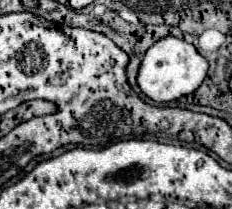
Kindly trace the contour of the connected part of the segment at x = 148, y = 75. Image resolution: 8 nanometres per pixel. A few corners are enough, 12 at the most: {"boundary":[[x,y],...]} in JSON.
{"boundary":[[164,37],[138,71],[156,103],[194,93],[208,61],[178,37]]}

